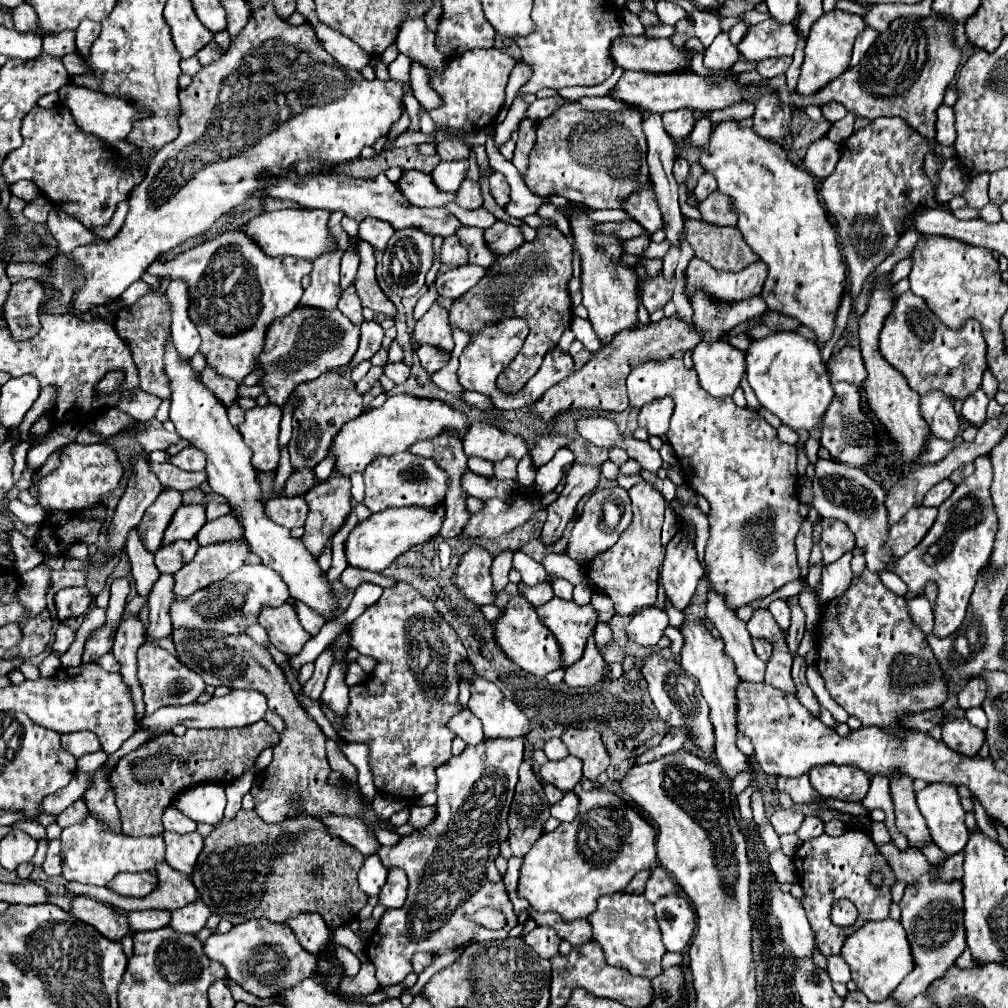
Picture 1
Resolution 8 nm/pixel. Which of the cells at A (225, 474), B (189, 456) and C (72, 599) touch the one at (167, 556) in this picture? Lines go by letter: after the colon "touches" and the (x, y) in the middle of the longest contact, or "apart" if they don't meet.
A: apart
B: apart
C: apart

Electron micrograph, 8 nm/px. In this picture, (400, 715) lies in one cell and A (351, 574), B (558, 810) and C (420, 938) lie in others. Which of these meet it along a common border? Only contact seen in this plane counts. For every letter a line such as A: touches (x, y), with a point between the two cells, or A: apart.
A: touches (392, 586)
B: apart
C: touches (438, 767)

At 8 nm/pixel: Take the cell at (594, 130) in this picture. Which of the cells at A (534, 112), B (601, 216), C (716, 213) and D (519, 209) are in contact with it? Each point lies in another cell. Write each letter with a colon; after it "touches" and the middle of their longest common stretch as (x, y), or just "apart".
A: touches (553, 112)
B: touches (603, 208)
C: apart
D: touches (531, 189)

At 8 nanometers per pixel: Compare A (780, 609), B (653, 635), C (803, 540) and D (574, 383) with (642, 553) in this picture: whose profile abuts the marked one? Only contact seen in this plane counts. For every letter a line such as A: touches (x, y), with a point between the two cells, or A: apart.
A: apart
B: touches (643, 608)
C: apart
D: apart

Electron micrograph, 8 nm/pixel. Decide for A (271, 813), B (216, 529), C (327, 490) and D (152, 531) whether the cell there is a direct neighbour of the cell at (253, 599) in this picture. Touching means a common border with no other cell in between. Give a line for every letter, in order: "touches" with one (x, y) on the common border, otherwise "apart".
A: touches (209, 630)
B: apart
C: apart
D: apart

